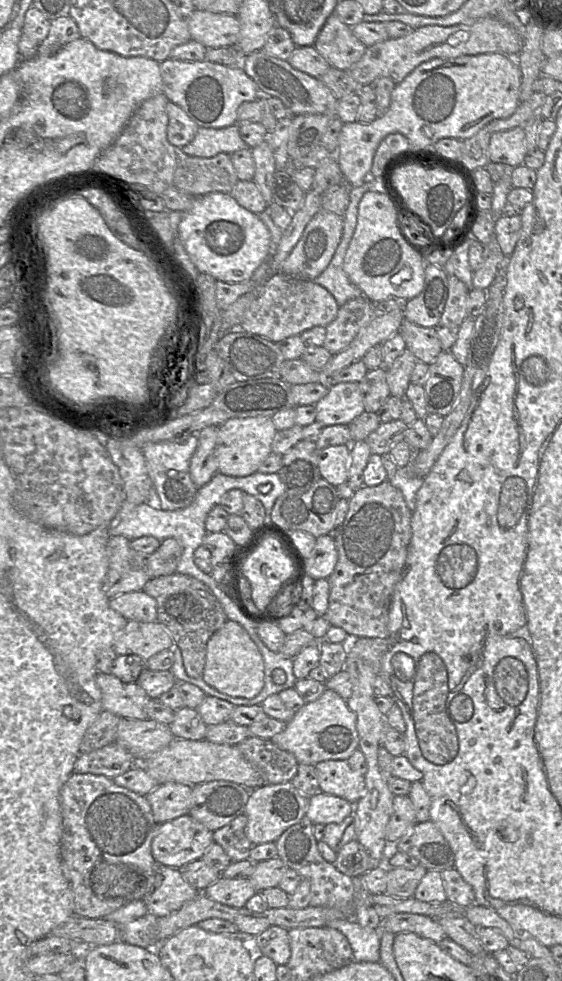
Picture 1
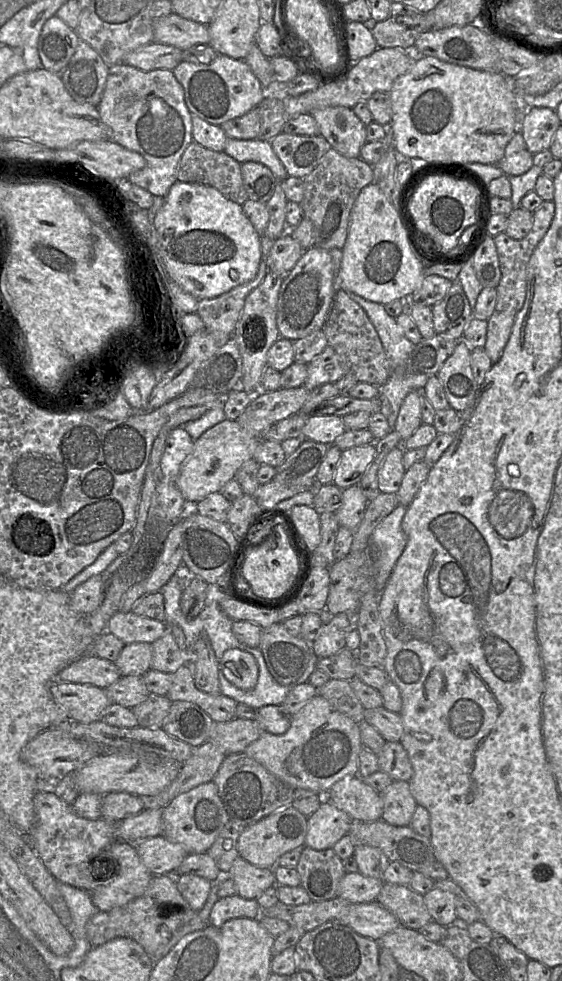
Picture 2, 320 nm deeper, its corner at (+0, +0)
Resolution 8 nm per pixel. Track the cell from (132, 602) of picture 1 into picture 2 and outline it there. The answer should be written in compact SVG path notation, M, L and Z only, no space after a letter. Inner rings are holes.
M119 610L110 618L106 631L121 639L125 645L133 642L152 644L164 635L167 625L133 611Z

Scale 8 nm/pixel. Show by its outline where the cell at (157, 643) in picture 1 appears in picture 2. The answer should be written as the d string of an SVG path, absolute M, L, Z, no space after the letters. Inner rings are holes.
M126 644L114 662L122 676L144 676L151 669L152 644Z

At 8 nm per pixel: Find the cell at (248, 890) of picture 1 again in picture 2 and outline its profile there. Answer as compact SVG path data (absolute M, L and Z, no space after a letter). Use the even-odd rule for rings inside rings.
M236 894L216 901L210 913L209 924L221 927L230 919L258 919L260 915L261 908L257 900L245 899Z

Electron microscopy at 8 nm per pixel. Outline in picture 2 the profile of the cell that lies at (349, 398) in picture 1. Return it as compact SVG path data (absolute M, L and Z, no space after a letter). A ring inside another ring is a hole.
M311 414L306 417L301 438L332 445L347 429L343 416Z

